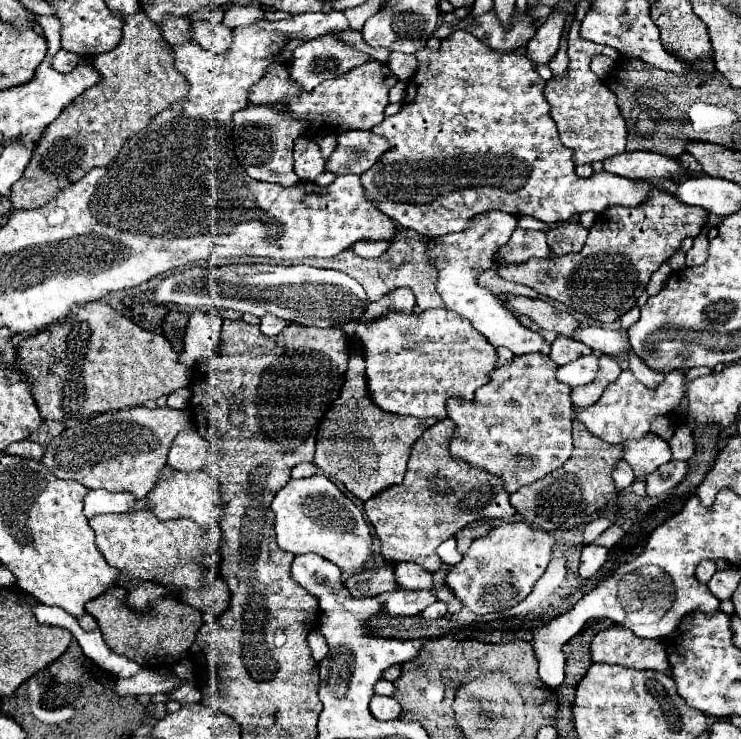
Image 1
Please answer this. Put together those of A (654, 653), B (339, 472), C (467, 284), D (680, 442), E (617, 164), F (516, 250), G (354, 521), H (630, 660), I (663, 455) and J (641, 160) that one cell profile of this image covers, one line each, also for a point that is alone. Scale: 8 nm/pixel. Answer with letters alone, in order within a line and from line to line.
A H
B
C
D
E J
F
G
I

